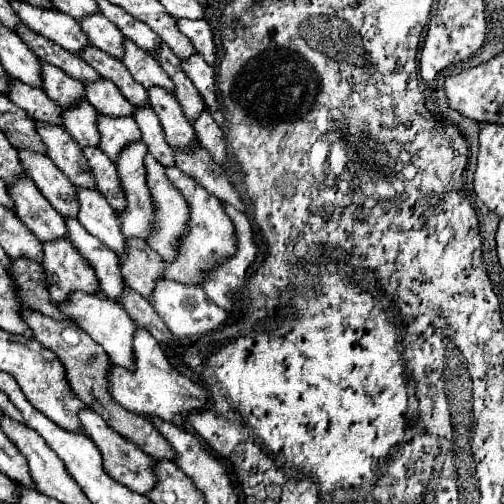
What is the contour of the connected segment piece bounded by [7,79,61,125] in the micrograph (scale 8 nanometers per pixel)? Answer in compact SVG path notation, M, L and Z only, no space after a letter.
M9 79L9 91L7 97L21 109L27 111L27 115L31 119L37 121L55 121L55 125L61 125L59 121L59 105L47 97L47 93L43 93L43 89L39 87L31 87L25 85L17 79Z

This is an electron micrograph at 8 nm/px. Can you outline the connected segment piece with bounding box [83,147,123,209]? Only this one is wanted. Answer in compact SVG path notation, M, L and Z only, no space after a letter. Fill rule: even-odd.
M83 147L83 155L95 177L95 189L107 199L113 209L123 209L123 193L119 193L119 177L115 177L115 165L97 147Z

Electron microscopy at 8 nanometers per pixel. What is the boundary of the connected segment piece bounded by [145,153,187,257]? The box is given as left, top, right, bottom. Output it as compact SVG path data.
M151 153L145 155L145 169L155 215L151 233L145 241L161 257L171 257L171 253L175 253L175 237L183 233L183 225L187 223L187 203L183 201L183 197L179 197L179 191L167 181L163 165L157 163Z

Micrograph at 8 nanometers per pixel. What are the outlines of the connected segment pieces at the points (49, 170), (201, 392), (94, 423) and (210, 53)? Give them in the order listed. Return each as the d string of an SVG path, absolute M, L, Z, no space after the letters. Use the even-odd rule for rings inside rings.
M17 149L17 155L25 175L33 179L43 197L63 217L77 217L79 203L75 201L75 185L55 167L55 163L47 155L29 149Z
M137 327L133 335L133 353L135 353L135 369L129 371L125 367L113 365L107 371L107 391L115 399L115 403L139 415L153 415L163 421L171 421L183 427L185 415L201 409L207 403L207 393L201 385L193 383L185 375L179 375L163 355L155 337L145 329Z
M85 407L79 411L79 421L81 421L81 427L83 427L83 433L91 437L91 441L97 445L97 449L101 451L103 455L103 469L105 473L115 479L117 483L125 485L127 489L135 491L135 493L147 493L147 489L151 489L151 485L155 485L155 477L151 477L151 457L147 453L143 453L137 445L133 445L131 441L123 439L119 433L115 433L105 421L103 417L99 417L93 409Z
M177 19L177 29L187 35L195 47L195 51L209 63L213 65L215 61L215 43L213 43L213 33L211 27L207 25L205 19Z

